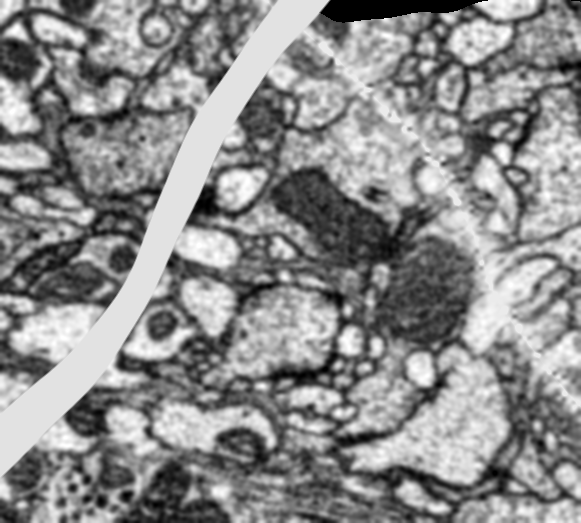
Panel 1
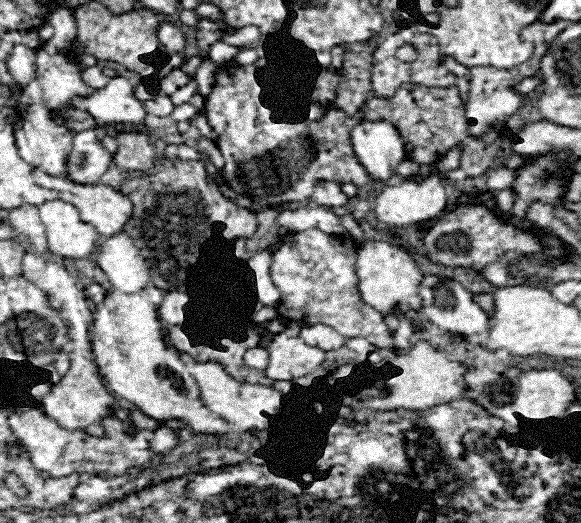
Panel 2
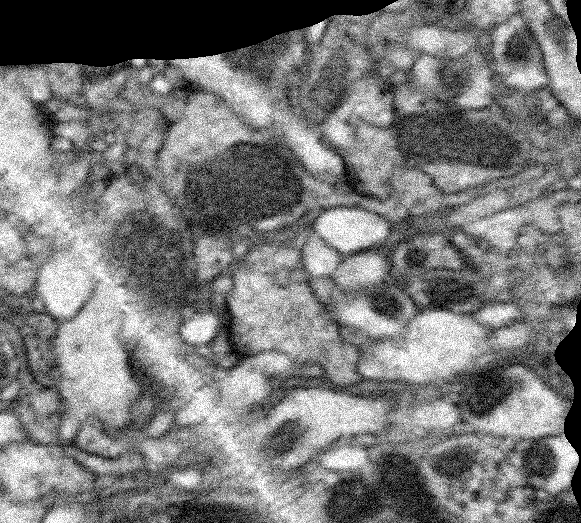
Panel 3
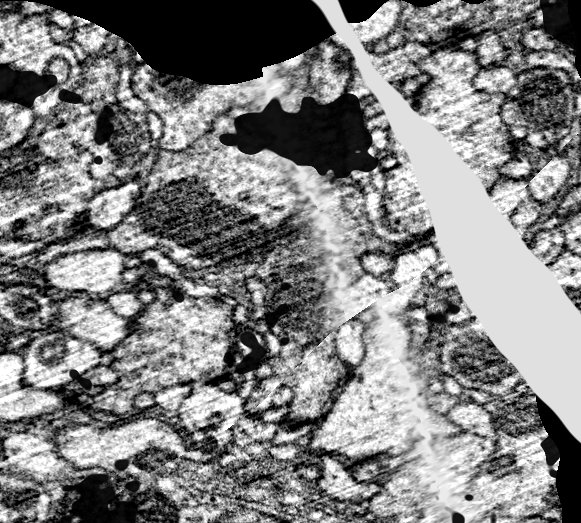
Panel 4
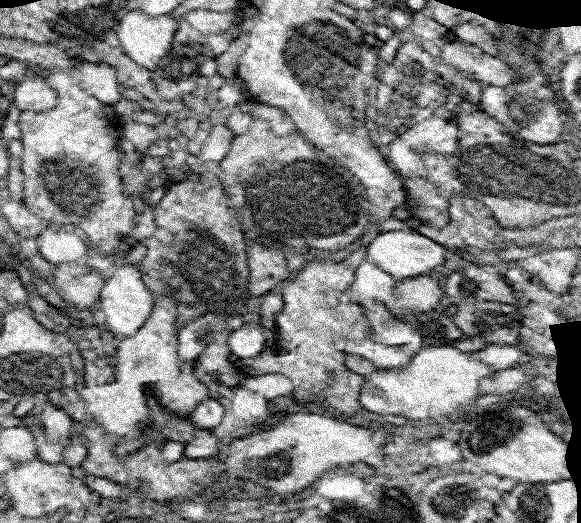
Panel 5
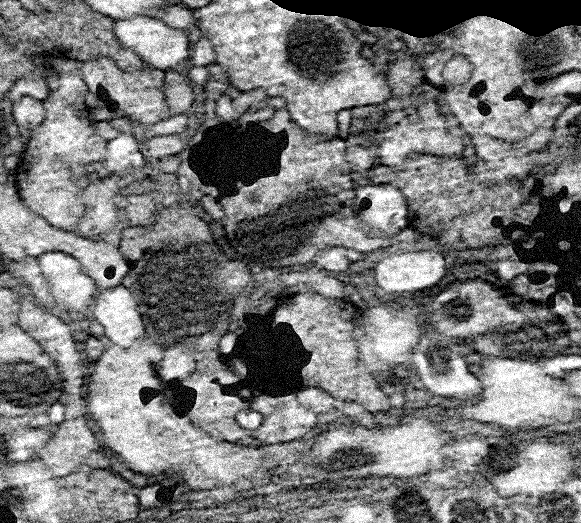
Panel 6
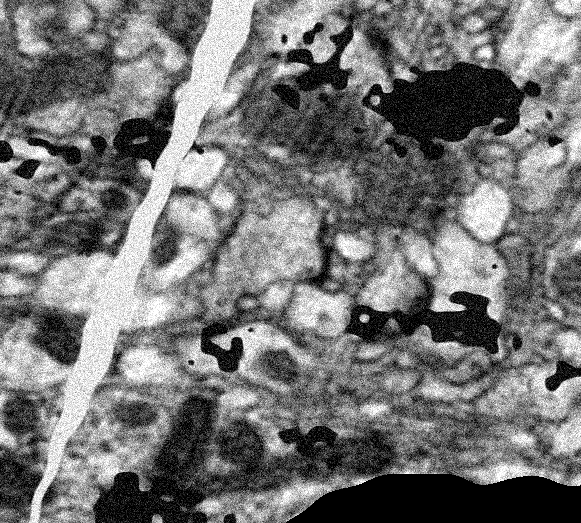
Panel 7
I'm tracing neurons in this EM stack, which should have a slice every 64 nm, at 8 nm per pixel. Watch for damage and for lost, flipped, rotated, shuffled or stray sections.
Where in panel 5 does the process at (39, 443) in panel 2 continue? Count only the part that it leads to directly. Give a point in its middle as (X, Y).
(38, 489)

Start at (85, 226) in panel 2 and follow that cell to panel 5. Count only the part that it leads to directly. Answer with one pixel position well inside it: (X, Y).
(54, 245)

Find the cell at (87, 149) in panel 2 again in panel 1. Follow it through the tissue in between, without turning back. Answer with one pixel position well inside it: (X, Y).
(504, 220)

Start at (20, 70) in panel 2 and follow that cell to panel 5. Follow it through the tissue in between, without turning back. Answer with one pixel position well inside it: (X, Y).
(34, 95)

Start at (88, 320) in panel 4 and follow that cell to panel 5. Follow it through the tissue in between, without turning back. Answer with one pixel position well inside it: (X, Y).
(422, 293)

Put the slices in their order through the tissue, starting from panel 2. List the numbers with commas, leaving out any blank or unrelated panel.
2, 6, 1, 4, 7, 3, 5

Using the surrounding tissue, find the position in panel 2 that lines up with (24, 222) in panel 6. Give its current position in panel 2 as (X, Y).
(22, 171)

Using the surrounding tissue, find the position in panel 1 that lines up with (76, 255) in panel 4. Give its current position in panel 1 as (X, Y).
(201, 227)

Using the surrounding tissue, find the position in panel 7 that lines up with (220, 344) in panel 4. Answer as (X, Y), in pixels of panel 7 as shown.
(313, 246)

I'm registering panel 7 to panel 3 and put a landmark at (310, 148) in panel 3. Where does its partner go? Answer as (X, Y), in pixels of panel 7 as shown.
(232, 84)

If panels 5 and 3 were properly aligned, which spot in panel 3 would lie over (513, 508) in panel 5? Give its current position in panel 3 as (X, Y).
(518, 465)

